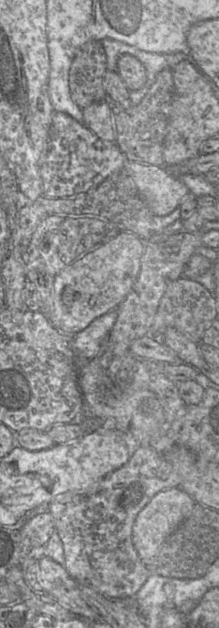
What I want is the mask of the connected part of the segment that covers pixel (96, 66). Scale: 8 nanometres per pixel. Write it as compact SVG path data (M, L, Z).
M89 40L83 44L69 70L70 95L78 107L83 109L104 100L103 78L106 70L107 59L102 43Z

